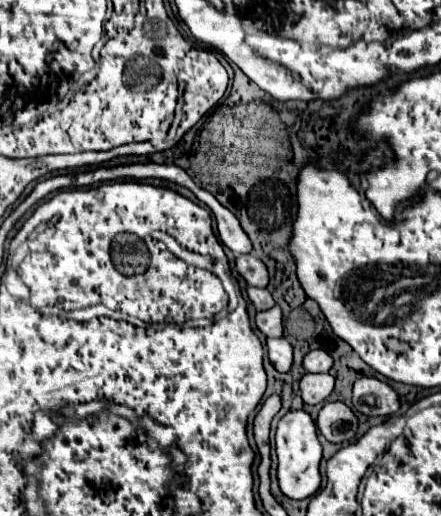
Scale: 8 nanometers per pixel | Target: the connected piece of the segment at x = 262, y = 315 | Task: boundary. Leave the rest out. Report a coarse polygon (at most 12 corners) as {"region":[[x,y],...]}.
{"region":[[280,308],[258,312],[256,328],[266,338],[282,336]]}

